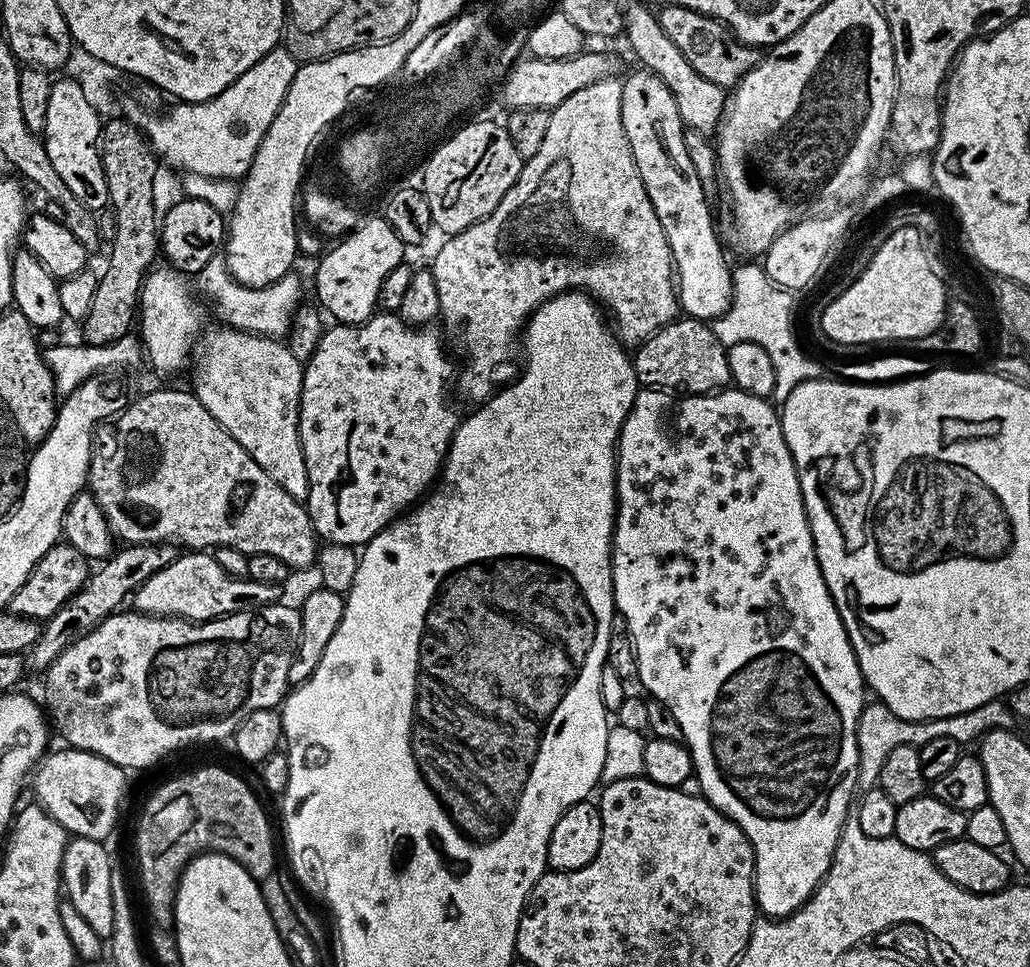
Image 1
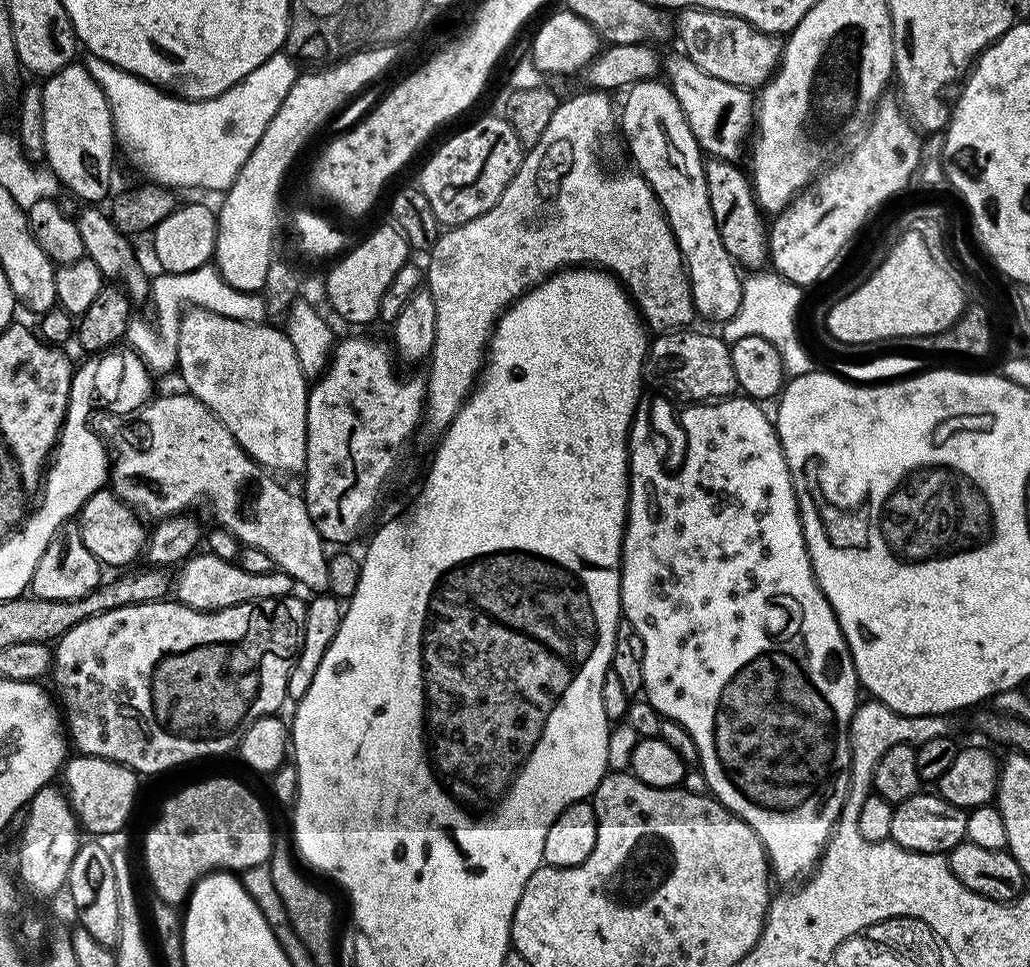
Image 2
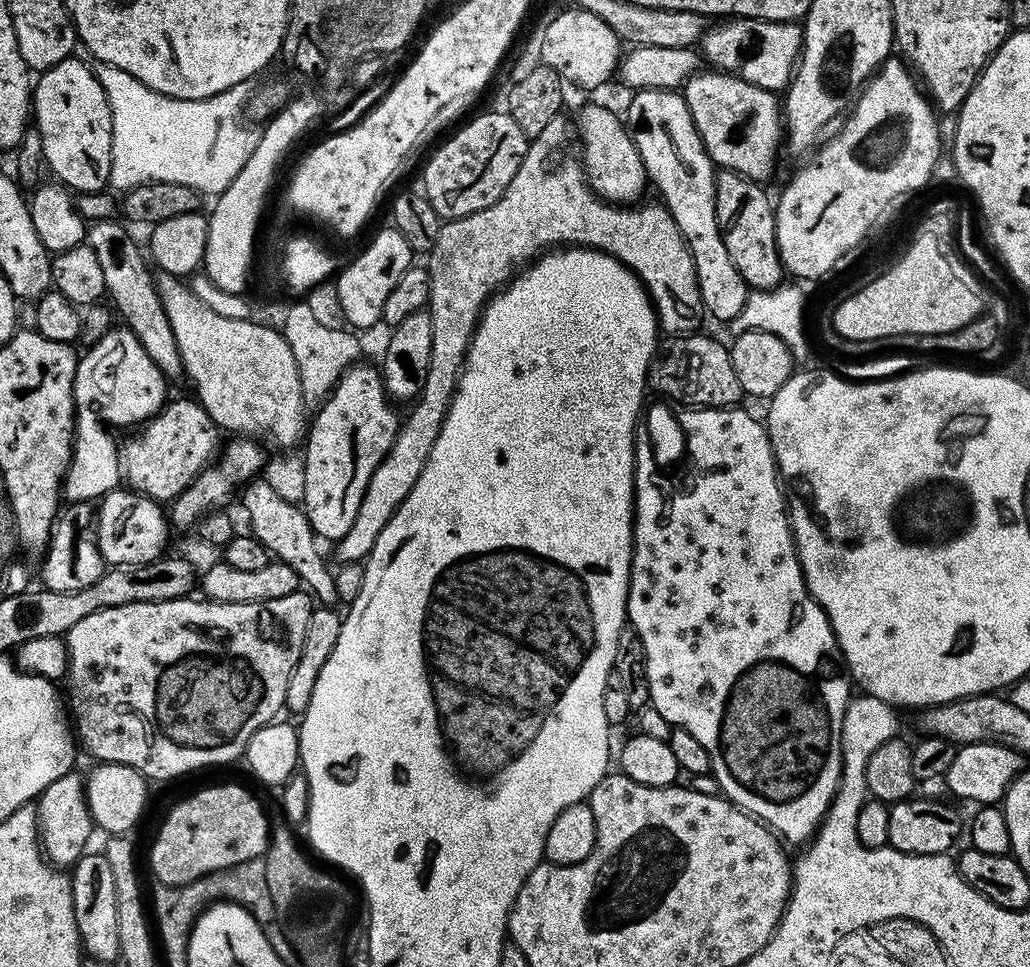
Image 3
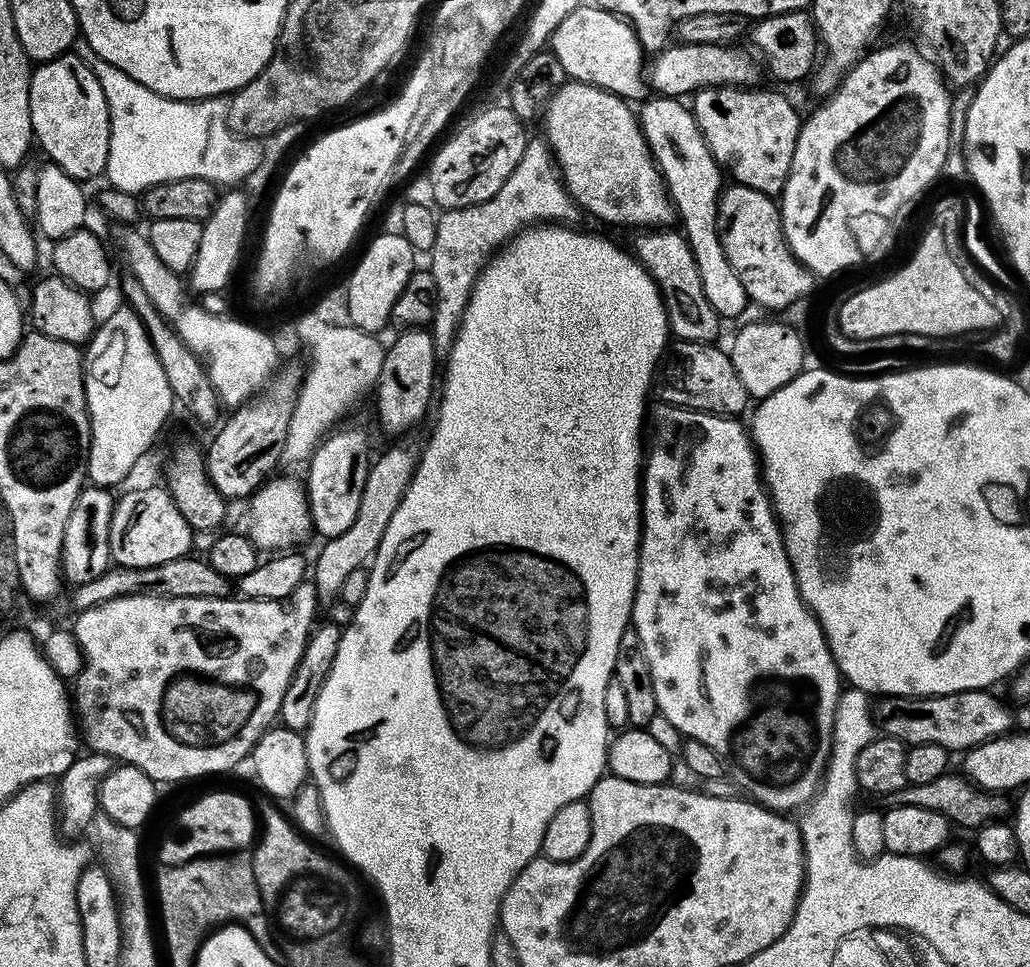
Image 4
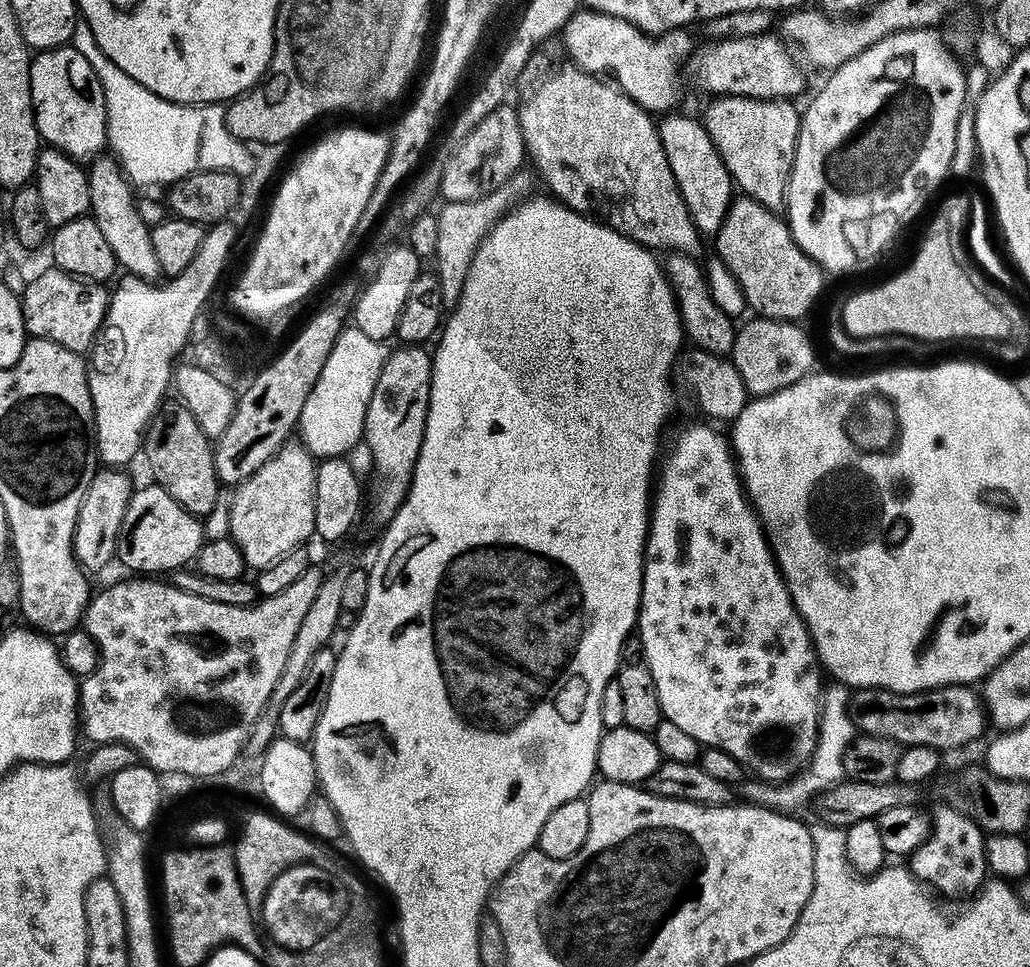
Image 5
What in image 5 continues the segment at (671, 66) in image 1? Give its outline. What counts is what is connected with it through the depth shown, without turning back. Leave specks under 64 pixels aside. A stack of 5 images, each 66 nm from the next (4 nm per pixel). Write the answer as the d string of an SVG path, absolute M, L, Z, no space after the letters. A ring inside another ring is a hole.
M718 96L711 101L713 104L705 110L702 115L702 123L704 129L710 134L710 138L714 142L714 146L718 150L718 154L722 158L722 162L726 166L726 170L732 176L732 183L743 195L754 198L754 202L758 202L762 206L773 210L780 210L785 207L788 198L788 183L790 182L790 174L794 166L794 158L796 157L796 143L798 142L798 134L800 133L801 113L796 112L795 103L786 100L755 100L754 98L746 98L745 96Z

